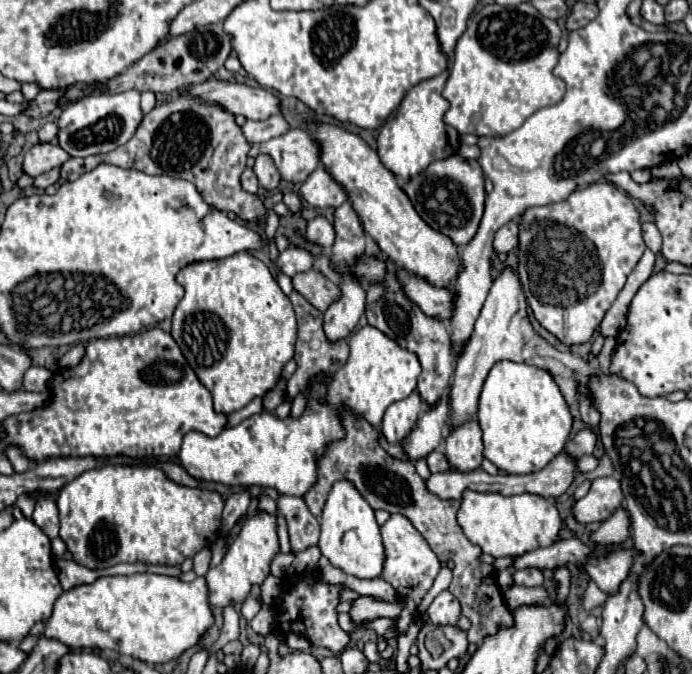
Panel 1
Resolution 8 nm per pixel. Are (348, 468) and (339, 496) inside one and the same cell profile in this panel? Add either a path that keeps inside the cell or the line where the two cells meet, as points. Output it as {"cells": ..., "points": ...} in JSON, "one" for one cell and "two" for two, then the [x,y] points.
{"cells":"two","points":[[319,518],[322,516],[323,508],[327,503],[327,498],[331,488],[333,488],[333,484],[341,480],[351,482],[374,511]]}

